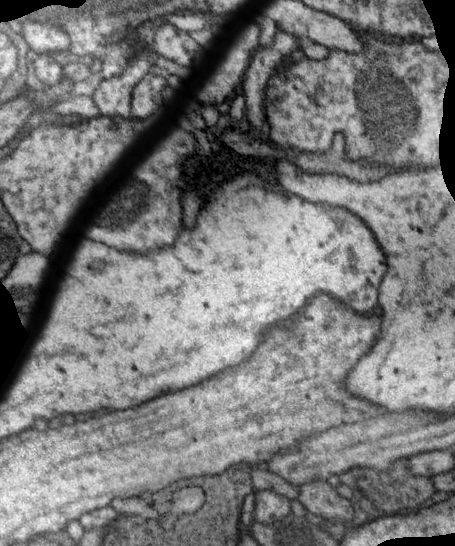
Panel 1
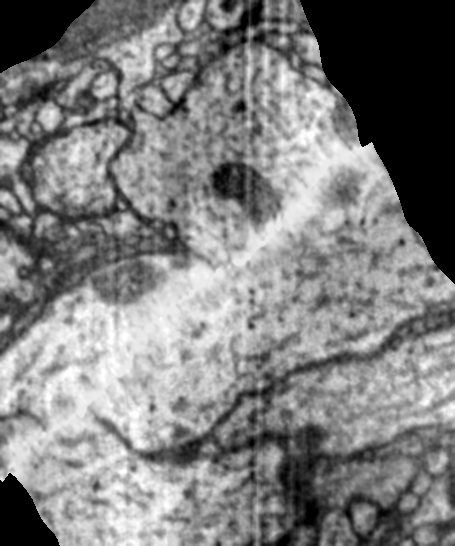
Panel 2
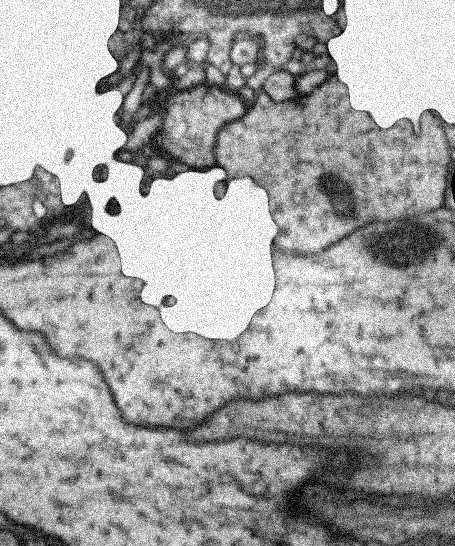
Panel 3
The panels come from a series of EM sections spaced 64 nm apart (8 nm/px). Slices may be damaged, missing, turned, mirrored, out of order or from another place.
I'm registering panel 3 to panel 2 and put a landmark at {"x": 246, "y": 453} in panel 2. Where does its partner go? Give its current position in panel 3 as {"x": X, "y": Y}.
{"x": 219, "y": 453}

